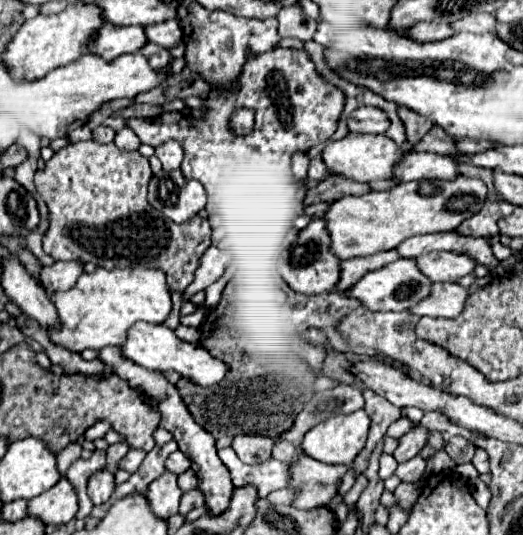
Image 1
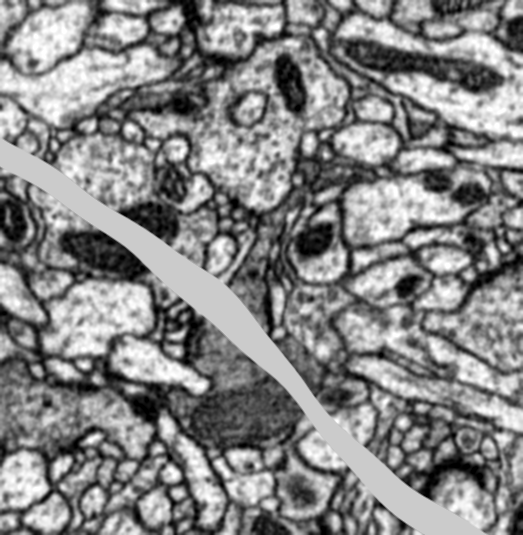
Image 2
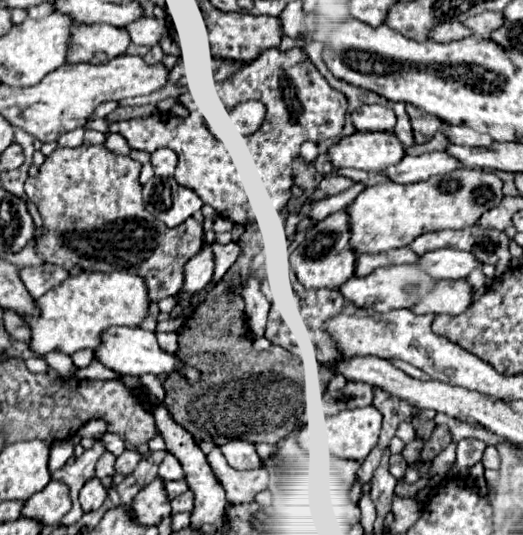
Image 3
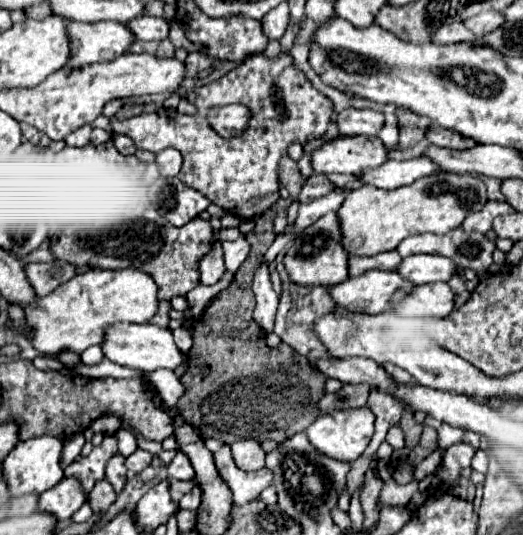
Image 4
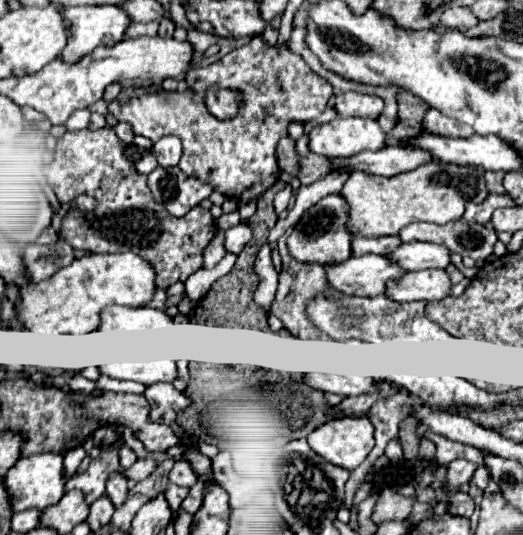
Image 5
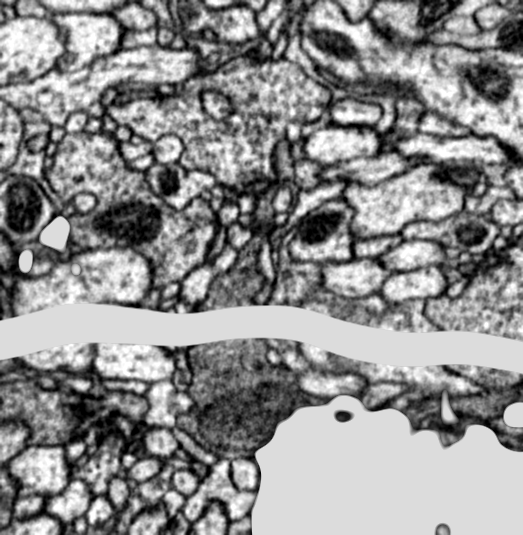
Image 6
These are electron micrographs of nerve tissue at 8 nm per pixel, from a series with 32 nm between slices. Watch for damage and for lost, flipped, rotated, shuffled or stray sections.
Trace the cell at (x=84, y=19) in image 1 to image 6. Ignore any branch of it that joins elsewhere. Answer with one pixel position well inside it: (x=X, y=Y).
(x=21, y=50)

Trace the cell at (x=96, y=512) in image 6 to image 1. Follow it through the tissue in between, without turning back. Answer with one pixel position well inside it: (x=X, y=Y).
(x=101, y=487)

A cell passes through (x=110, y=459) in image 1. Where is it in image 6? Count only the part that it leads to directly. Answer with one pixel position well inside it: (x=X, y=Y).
(x=118, y=495)

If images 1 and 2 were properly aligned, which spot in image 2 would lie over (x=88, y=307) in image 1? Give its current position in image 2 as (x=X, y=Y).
(x=81, y=316)

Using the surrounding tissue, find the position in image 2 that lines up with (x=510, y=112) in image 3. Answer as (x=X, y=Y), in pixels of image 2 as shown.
(x=504, y=112)

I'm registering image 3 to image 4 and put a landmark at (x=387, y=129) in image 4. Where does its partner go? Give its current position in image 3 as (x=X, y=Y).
(x=398, y=126)

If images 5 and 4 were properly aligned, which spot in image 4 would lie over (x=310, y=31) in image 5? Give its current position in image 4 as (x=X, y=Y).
(x=309, y=49)

